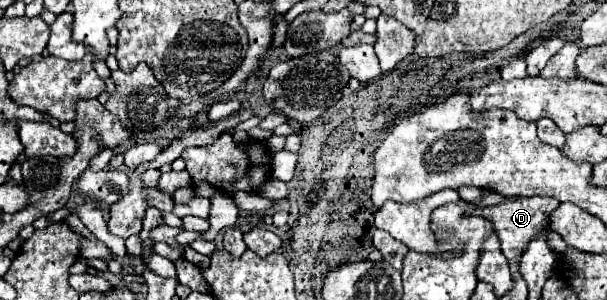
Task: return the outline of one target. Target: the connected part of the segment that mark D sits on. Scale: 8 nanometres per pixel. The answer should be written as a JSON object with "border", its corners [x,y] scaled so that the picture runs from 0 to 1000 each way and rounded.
{"border":[[[876,653],[876,660],[834,660],[830,673],[817,680],[817,687],[801,687],[791,693],[791,720],[804,727],[814,747],[817,780],[824,787],[824,813],[827,813],[827,847],[837,867],[850,867],[863,847],[867,820],[873,800],[880,800],[890,773],[896,773],[906,747],[906,720],[909,707],[923,687],[923,673],[916,660],[893,660],[893,653]]]}

